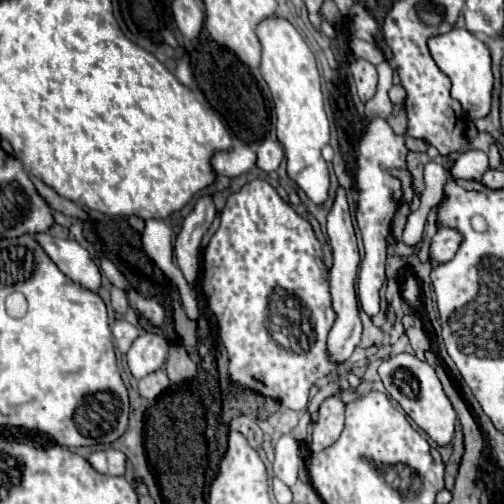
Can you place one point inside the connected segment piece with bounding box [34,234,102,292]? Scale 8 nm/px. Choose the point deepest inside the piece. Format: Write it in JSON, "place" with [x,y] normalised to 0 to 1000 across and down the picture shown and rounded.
{"place":[149,518]}

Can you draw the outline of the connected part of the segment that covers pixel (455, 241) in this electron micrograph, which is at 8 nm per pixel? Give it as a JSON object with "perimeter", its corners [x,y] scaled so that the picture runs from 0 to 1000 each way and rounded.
{"perimeter":[[[873,452],[869,464],[857,472],[857,488],[853,488],[853,516],[857,516],[857,524],[873,524],[873,520],[897,516],[901,504],[909,500],[917,476],[921,476],[921,468],[909,456],[901,456],[901,452]]]}

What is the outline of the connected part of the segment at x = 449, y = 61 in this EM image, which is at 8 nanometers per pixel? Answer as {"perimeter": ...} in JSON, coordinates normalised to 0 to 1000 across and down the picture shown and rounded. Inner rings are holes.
{"perimeter":[[[901,56],[889,67],[865,71],[849,79],[849,95],[853,107],[865,123],[865,131],[893,155],[897,163],[897,194],[905,194],[925,230],[933,238],[948,238],[968,230],[972,210],[976,210],[976,175],[980,175],[980,147],[976,147],[976,115],[972,115],[972,99],[968,91],[944,75],[937,63],[921,60],[921,56]]]}

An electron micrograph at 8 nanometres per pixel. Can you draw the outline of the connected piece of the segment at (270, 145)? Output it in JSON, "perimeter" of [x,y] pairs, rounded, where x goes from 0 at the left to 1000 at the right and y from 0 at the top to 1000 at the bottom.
{"perimeter":[[[524,278],[512,290],[508,306],[512,306],[512,321],[508,321],[512,333],[520,333],[524,341],[544,341],[544,337],[552,337],[552,329],[563,313],[563,294],[552,278]]]}

